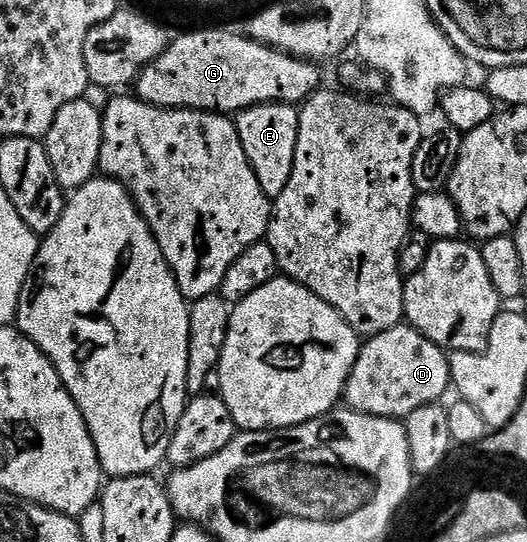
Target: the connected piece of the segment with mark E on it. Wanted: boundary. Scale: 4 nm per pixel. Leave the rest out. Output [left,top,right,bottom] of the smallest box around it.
[234,103,299,199]

